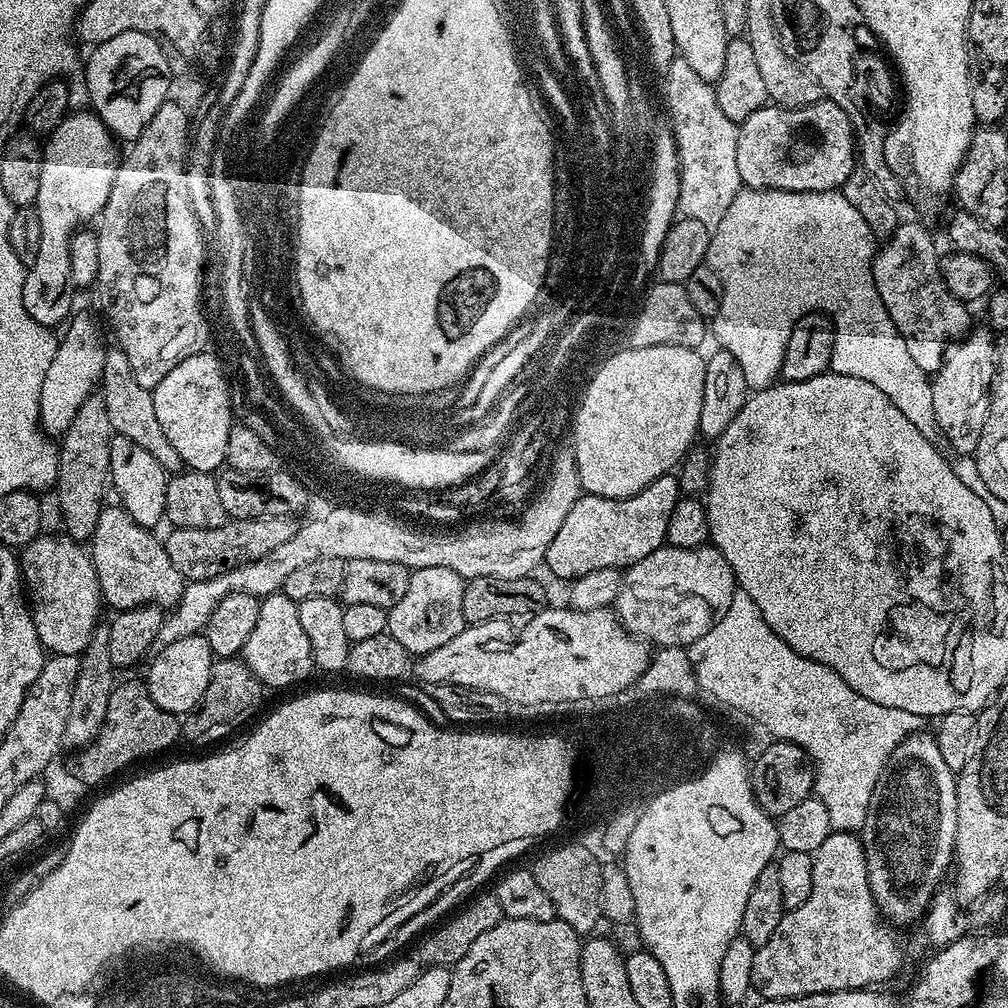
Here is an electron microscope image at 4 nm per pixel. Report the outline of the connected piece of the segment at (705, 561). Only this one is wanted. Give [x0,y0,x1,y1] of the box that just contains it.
[614,546,738,648]

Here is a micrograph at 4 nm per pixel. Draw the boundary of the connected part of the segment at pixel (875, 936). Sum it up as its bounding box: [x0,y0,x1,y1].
[751,830,904,1000]

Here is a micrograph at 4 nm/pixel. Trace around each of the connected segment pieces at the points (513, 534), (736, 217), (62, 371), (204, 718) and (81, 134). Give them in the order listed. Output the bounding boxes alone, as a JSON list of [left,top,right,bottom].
[[158,450,582,645],[706,187,945,446],[40,311,109,437],[182,656,266,744],[22,110,118,329]]

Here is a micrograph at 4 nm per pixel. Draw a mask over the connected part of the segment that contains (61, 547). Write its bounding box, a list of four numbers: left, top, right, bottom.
[19,534,101,656]

